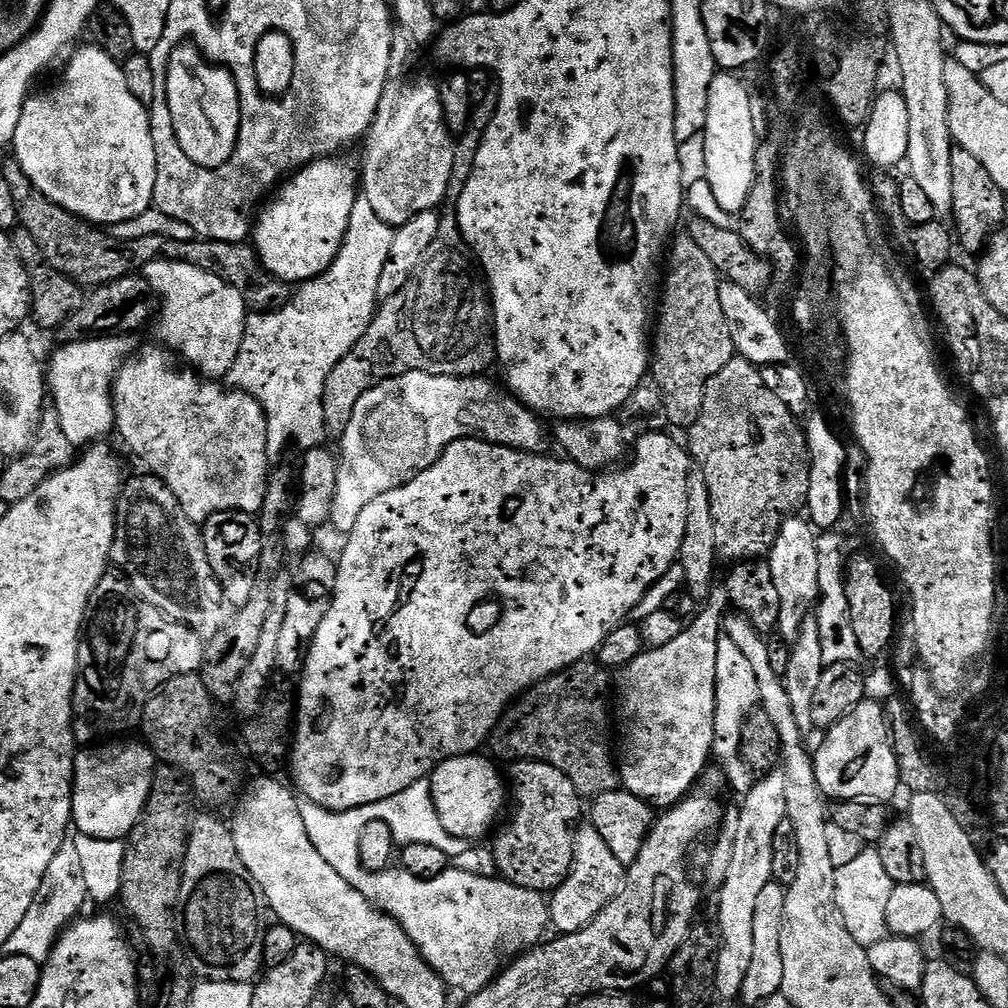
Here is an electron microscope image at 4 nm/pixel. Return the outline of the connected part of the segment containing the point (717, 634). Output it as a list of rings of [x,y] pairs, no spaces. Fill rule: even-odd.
[[[720,594],[708,600],[694,619],[684,626],[672,642],[649,647],[634,658],[618,676],[618,728],[624,731],[624,753],[619,753],[618,767],[623,791],[648,801],[664,810],[679,804],[693,791],[696,779],[704,772],[708,760],[713,759],[714,706],[716,705],[716,679],[718,678],[718,642],[722,635],[724,617],[729,611],[727,595]]]

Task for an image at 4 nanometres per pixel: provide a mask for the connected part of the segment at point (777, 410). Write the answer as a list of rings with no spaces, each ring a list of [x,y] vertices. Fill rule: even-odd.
[[[735,355],[710,378],[702,410],[686,436],[704,455],[698,468],[709,487],[719,555],[728,562],[767,557],[784,521],[807,505],[811,458],[801,421],[762,382],[761,369]]]

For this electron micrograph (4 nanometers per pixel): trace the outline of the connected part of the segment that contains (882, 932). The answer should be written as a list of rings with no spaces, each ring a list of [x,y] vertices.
[[[865,850],[850,862],[850,866],[842,866],[836,870],[836,901],[838,910],[842,910],[842,918],[846,918],[846,926],[850,934],[854,934],[854,942],[863,948],[870,949],[878,942],[889,939],[886,922],[886,902],[894,885],[890,874],[886,874],[882,866],[879,851]]]

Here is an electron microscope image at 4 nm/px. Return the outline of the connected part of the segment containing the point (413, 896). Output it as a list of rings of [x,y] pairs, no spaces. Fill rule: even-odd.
[[[431,779],[414,782],[414,786],[406,786],[402,794],[394,794],[382,802],[374,802],[365,808],[355,808],[344,812],[332,812],[316,803],[305,803],[300,810],[302,820],[305,823],[307,834],[310,835],[310,842],[362,894],[374,907],[392,916],[406,930],[408,937],[414,942],[414,946],[420,948],[424,961],[430,965],[435,972],[446,982],[450,982],[453,989],[461,988],[464,994],[481,992],[486,985],[492,983],[501,971],[505,963],[504,956],[515,958],[545,939],[544,931],[550,928],[550,904],[541,893],[534,890],[526,890],[522,886],[512,884],[509,880],[492,876],[479,876],[476,872],[463,872],[456,866],[449,867],[438,878],[418,878],[414,874],[393,866],[387,872],[371,872],[360,857],[360,830],[361,827],[370,822],[386,822],[394,834],[397,845],[424,843],[425,846],[434,846],[442,850],[449,858],[464,856],[470,848],[470,841],[466,838],[458,838],[458,834],[450,834],[446,826],[442,826],[442,818],[438,818],[438,810],[434,806],[432,797]]]

